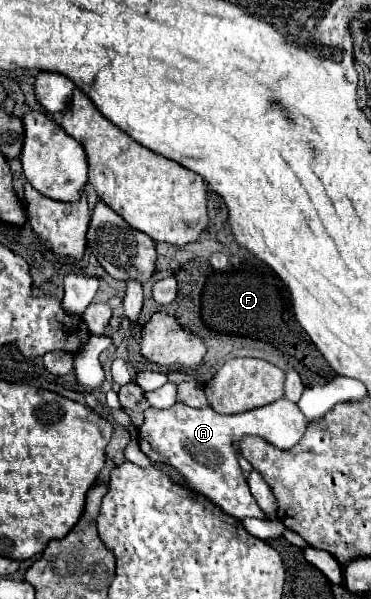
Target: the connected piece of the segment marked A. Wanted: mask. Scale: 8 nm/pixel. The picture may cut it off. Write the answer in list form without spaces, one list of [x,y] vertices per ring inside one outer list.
[[[285,398],[273,404],[249,410],[245,414],[231,414],[231,416],[217,414],[213,408],[189,408],[177,402],[165,410],[147,408],[145,422],[139,428],[137,440],[139,440],[141,452],[151,462],[177,470],[189,490],[193,488],[193,492],[205,496],[215,506],[219,506],[225,514],[237,520],[245,520],[245,518],[269,520],[269,516],[259,508],[257,500],[249,492],[249,486],[237,462],[233,440],[241,440],[241,436],[253,434],[285,450],[295,446],[301,440],[307,424],[309,420],[301,414],[297,404]]]

